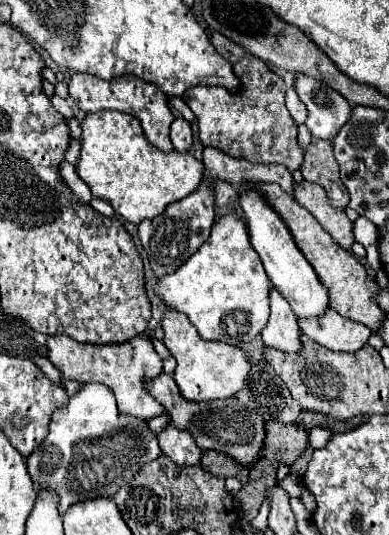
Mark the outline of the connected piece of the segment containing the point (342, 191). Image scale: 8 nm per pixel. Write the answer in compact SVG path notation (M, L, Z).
M312 138L310 146L304 150L304 162L300 166L300 172L302 172L304 180L320 184L326 190L330 204L334 208L348 206L348 190L340 180L338 162L336 162L328 142Z

